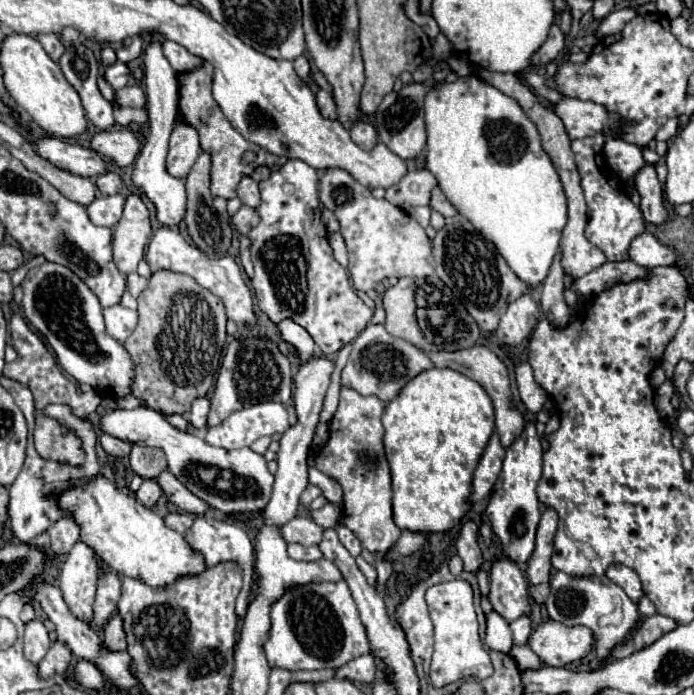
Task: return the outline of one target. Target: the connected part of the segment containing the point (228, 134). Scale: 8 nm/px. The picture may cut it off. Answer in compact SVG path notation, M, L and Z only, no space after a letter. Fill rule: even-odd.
M204 62L200 68L186 72L180 78L180 112L184 114L184 120L192 124L200 134L200 146L202 150L210 152L212 156L212 196L220 198L234 198L236 188L244 176L250 176L256 166L244 162L244 152L250 148L250 142L244 140L226 120L220 106L212 98L212 78L214 68L210 62Z

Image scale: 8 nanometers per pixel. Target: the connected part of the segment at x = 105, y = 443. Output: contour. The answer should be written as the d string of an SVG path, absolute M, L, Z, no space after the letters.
M102 434L102 436L100 436L100 444L102 444L102 448L104 448L110 456L116 456L116 458L130 456L130 450L132 450L132 444L130 444L130 442L118 440L118 438L110 436L110 434Z

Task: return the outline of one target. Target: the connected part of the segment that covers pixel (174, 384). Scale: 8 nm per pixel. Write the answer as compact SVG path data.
M168 270L152 274L146 290L138 296L138 326L132 336L124 342L126 350L136 362L136 382L132 384L132 394L142 398L148 408L162 414L188 414L192 402L198 396L208 394L214 384L222 346L226 342L226 314L224 304L212 292L204 290L196 280L186 274L174 274Z

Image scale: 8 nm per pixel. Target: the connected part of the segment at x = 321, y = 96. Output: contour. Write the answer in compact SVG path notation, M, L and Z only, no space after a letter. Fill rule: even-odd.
M318 90L318 92L316 92L316 104L318 104L320 114L324 114L324 118L332 118L332 120L338 118L338 114L336 114L336 104L334 104L334 98L332 98L330 92Z

